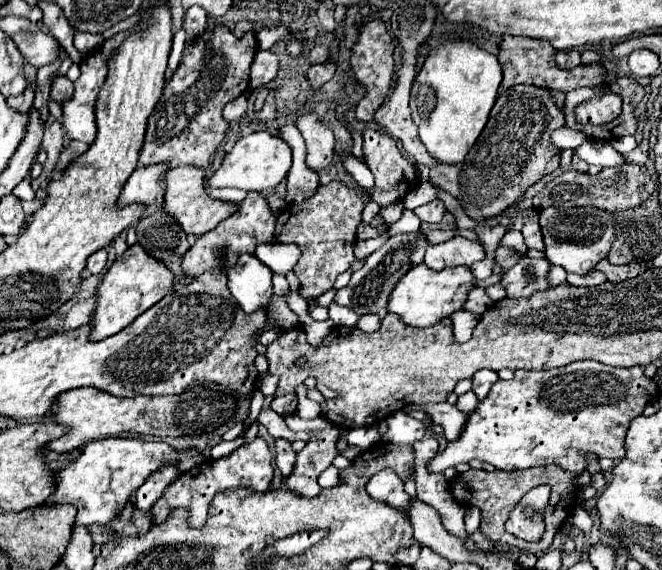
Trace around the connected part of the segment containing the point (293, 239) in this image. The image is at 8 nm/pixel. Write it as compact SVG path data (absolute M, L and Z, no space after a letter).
M332 181L320 185L316 195L302 205L286 205L276 219L276 239L280 243L296 243L302 249L302 257L296 265L296 277L300 281L300 295L318 297L330 287L340 273L344 273L354 261L356 229L360 225L360 215L364 209L364 197L344 185L342 181Z

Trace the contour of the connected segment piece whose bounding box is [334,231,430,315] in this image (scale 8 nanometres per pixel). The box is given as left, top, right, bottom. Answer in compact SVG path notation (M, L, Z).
M422 231L398 233L398 235L390 237L378 251L374 251L366 259L362 269L352 273L350 283L346 287L338 289L334 301L344 307L354 307L354 297L356 297L356 307L362 307L362 315L368 315L368 313L376 313L376 315L384 313L386 315L386 311L388 311L386 305L388 305L394 285L398 283L398 277L404 277L414 265L420 265L428 247L430 247L430 241Z

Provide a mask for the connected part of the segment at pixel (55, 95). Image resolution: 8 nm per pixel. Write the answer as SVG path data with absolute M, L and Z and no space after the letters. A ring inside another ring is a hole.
M64 75L54 77L54 81L52 81L52 99L54 99L54 101L62 103L62 101L70 99L72 93L74 93L74 85L72 85L72 81L68 81Z

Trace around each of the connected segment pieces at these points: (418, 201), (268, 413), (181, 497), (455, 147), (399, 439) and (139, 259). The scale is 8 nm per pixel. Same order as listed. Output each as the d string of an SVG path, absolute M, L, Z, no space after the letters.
M426 181L426 183L418 183L406 197L404 197L404 207L406 209L416 209L416 207L420 207L420 205L426 205L426 203L430 203L430 201L434 201L434 199L438 199L438 189L430 183L430 181Z
M262 409L260 411L260 415L258 415L258 423L262 423L266 429L268 429L268 433L272 435L272 437L282 437L282 439L288 439L288 441L296 441L296 439L302 439L302 441L310 441L310 433L292 433L292 431L288 431L286 427L284 427L284 419L276 413L276 411L272 411L272 409Z
M254 439L252 443L248 445L242 445L238 447L234 453L230 453L228 457L222 457L222 459L212 459L212 461L204 461L202 465L196 465L192 467L190 471L182 473L172 485L168 485L162 493L162 497L154 503L152 507L152 515L154 515L154 523L162 523L170 509L176 509L176 507L184 507L188 509L190 517L188 517L188 525L190 527L200 527L204 525L204 519L206 519L206 509L208 509L208 503L222 491L226 489L250 489L250 491L256 491L256 493L264 493L268 491L270 487L270 481L272 481L272 453L266 445L264 439Z
M454 41L440 45L438 49L430 51L426 57L418 77L414 79L412 85L412 97L410 97L410 109L412 109L412 119L418 125L420 131L420 141L428 149L430 157L436 161L436 165L456 165L462 163L466 153L474 147L474 141L482 133L490 109L496 101L498 87L502 83L502 67L494 55L488 51L482 51L474 43L468 41Z
M398 411L390 415L388 419L388 433L384 435L384 441L388 443L402 443L402 445L414 445L416 441L422 441L426 433L426 425L414 417L408 417L406 413Z
M138 243L128 247L106 271L104 279L96 287L96 309L94 309L94 319L92 319L92 333L90 341L100 341L106 339L124 327L128 327L136 317L140 317L146 309L150 309L154 303L158 303L170 289L172 289L174 275L170 269L150 257Z

